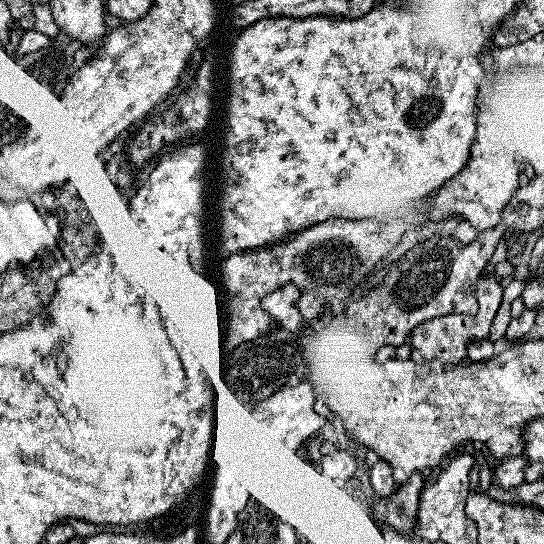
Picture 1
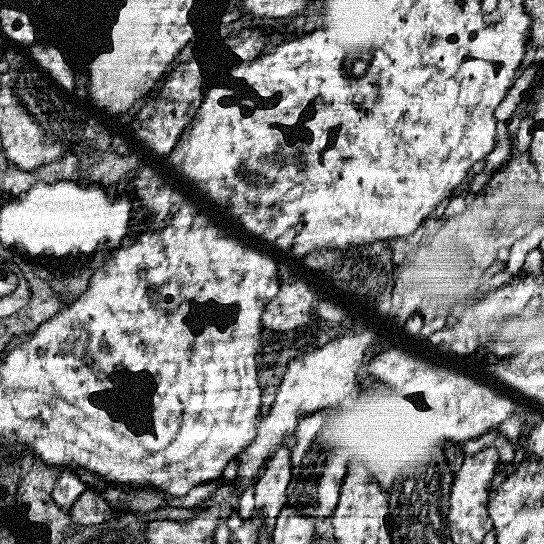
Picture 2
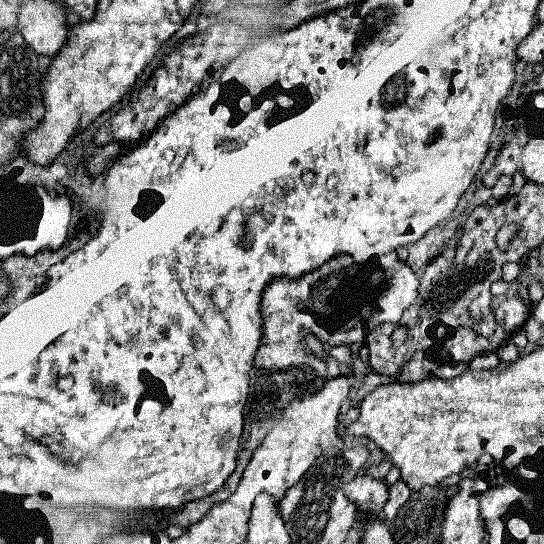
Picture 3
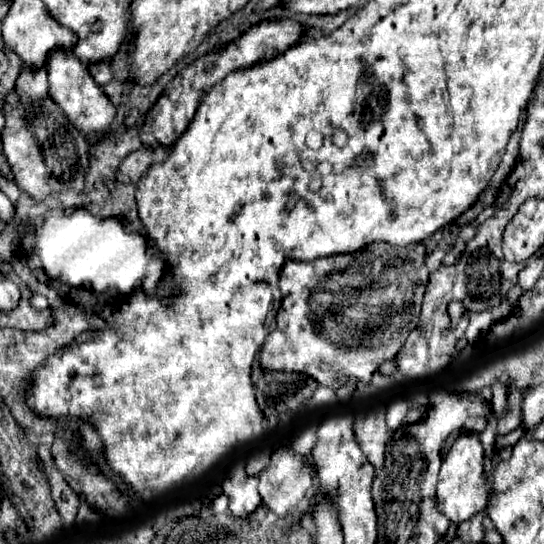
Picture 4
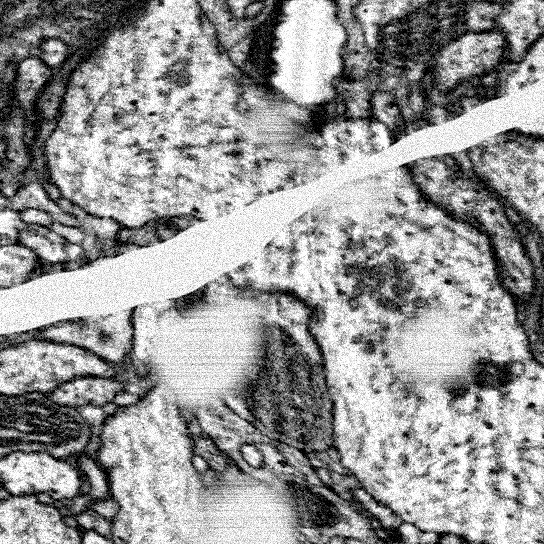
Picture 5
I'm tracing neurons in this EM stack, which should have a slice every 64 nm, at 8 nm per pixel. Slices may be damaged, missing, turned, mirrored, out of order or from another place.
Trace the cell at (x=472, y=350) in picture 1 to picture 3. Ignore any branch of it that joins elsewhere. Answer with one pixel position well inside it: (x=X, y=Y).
(x=484, y=360)

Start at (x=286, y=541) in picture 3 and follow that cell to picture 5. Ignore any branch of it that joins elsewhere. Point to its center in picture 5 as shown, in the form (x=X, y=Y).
(x=48, y=247)

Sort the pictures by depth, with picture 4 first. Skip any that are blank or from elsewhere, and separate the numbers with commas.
4, 5, 2, 3, 1

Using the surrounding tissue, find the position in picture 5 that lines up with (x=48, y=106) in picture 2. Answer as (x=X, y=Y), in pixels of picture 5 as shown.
(x=423, y=25)

